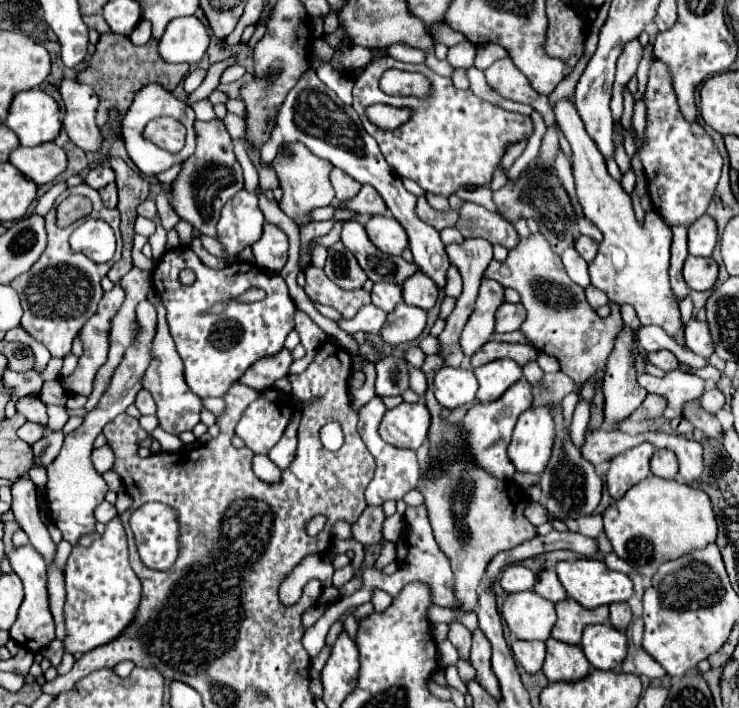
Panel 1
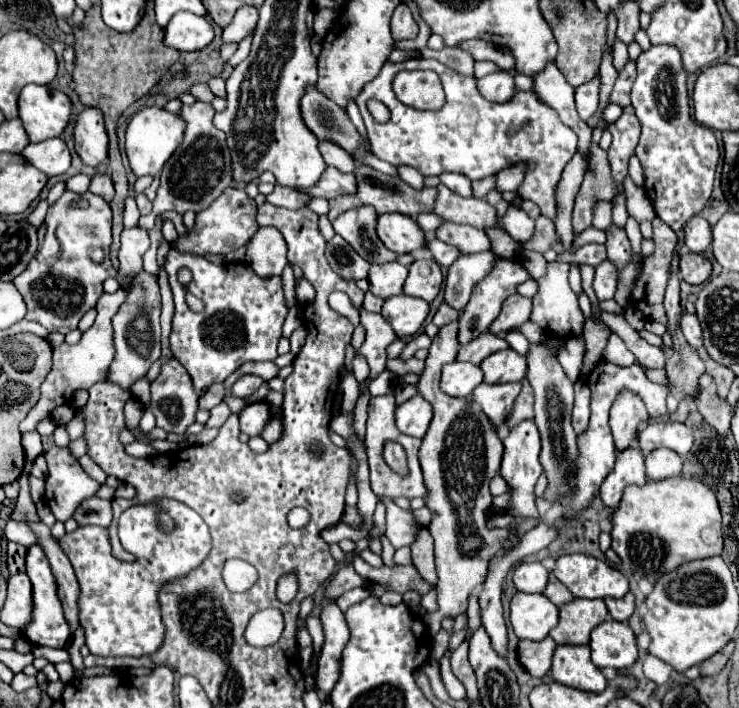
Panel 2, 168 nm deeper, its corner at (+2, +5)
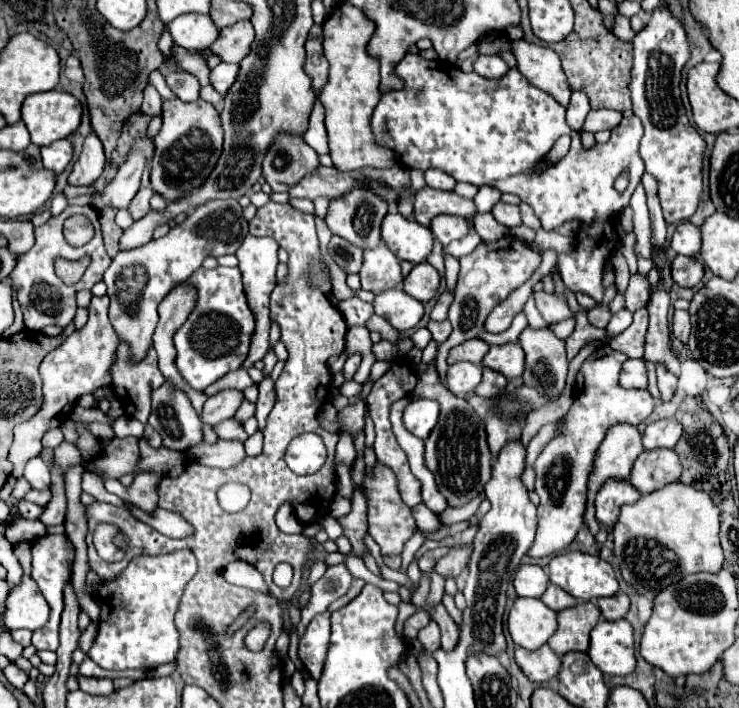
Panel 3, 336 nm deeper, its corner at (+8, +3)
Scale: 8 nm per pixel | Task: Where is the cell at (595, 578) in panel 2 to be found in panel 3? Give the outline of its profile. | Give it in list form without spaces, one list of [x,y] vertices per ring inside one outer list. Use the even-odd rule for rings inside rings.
[[[585,552],[559,554],[549,562],[549,578],[567,594],[587,602],[613,596],[619,590],[615,572],[609,562]]]

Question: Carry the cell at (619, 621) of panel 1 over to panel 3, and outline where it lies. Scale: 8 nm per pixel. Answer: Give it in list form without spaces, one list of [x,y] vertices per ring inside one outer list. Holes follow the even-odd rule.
[[[617,592],[615,596],[599,598],[597,606],[599,606],[599,610],[601,610],[601,614],[603,614],[605,620],[619,620],[629,610],[629,598],[627,598],[627,594]]]

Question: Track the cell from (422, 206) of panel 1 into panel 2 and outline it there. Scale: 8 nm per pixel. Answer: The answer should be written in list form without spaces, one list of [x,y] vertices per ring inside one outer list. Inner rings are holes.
[[[355,168],[355,176],[357,176],[357,194],[353,196],[339,196],[329,200],[331,210],[329,210],[329,220],[333,222],[341,212],[351,210],[351,208],[359,208],[359,206],[373,206],[377,214],[385,214],[385,212],[401,212],[413,220],[417,220],[419,214],[423,212],[433,212],[433,200],[437,200],[437,190],[435,188],[423,188],[423,190],[415,190],[409,184],[405,184],[403,180],[395,180],[387,174],[381,174],[373,168]]]

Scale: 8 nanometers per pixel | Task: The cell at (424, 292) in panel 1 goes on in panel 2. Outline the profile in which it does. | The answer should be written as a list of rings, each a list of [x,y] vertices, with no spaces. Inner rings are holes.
[[[417,260],[409,266],[409,276],[403,284],[403,292],[407,296],[433,302],[433,298],[441,290],[441,282],[443,282],[443,274],[435,260]]]

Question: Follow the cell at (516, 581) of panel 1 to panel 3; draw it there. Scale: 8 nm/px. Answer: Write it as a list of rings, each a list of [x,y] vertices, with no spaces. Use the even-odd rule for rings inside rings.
[[[523,564],[517,574],[515,574],[515,590],[519,596],[529,596],[529,598],[541,598],[543,592],[549,586],[549,576],[541,566],[535,564]]]

